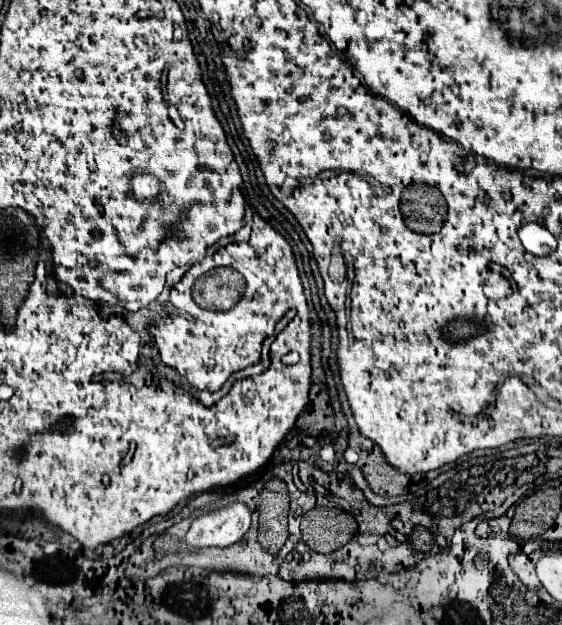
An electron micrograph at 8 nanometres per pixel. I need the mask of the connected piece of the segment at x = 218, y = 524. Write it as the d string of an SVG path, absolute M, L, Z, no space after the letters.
M244 503L230 505L206 515L200 515L192 521L184 541L188 547L228 547L238 543L244 533L250 529L250 511Z

